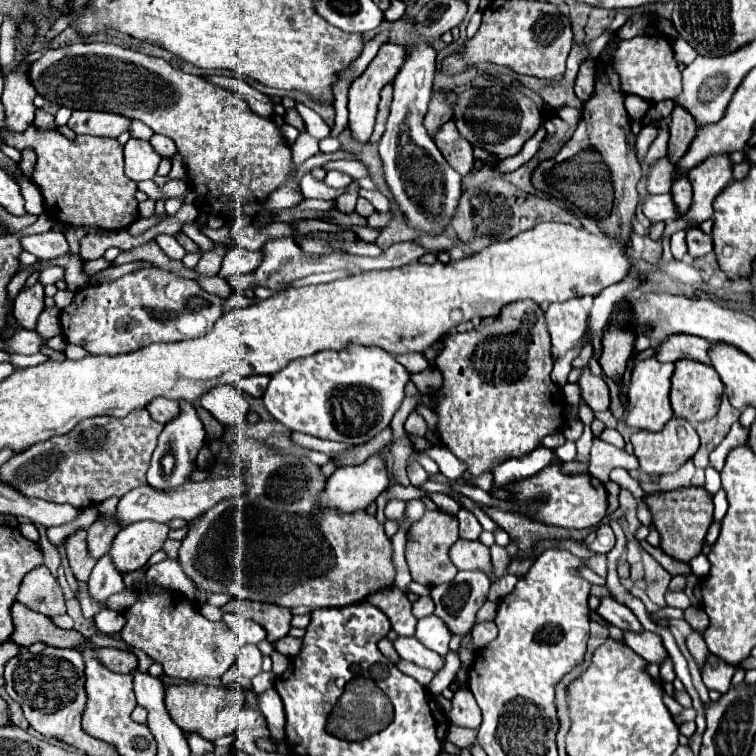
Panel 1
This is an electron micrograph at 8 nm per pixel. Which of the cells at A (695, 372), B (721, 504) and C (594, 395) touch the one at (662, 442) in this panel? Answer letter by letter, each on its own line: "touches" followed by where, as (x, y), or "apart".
A: touches (684, 418)
B: apart
C: apart

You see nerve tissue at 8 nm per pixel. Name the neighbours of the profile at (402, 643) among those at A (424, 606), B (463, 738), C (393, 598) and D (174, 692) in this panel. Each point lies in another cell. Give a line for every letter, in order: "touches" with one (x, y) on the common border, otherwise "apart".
A: apart
B: apart
C: touches (406, 636)
D: apart

